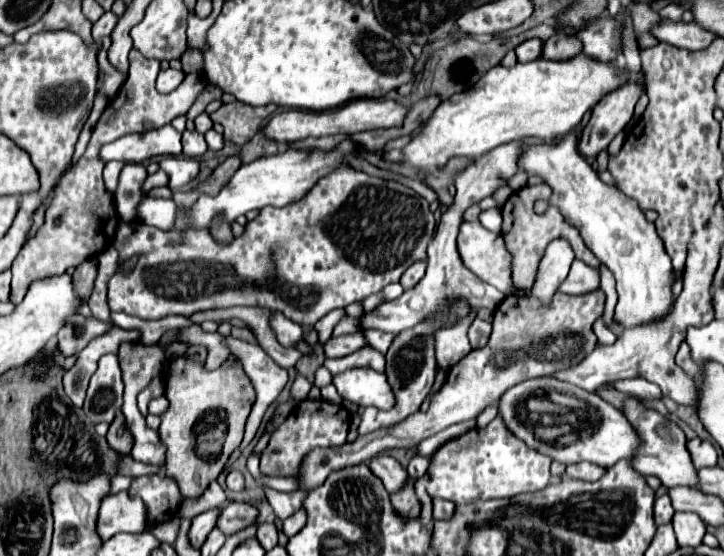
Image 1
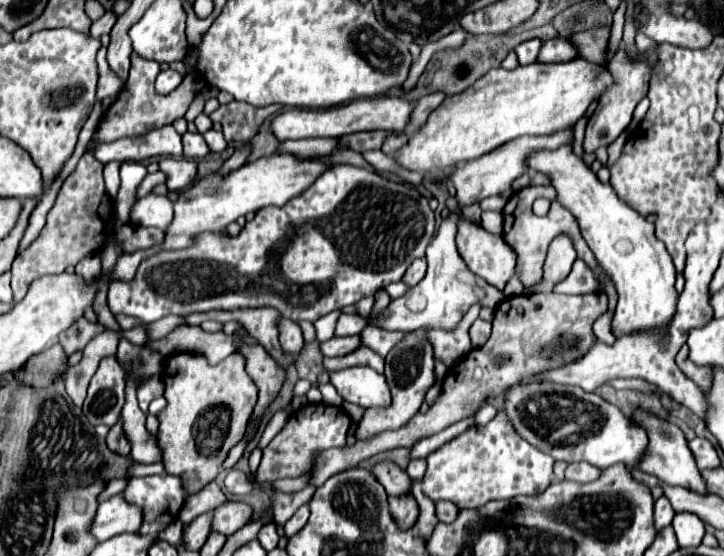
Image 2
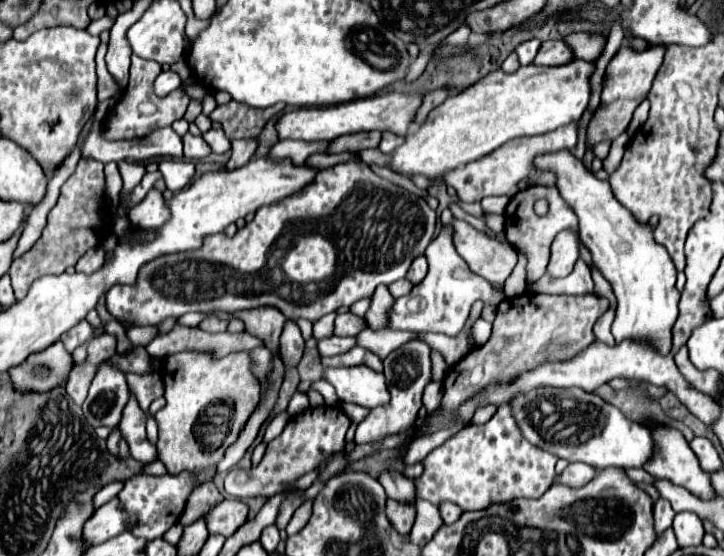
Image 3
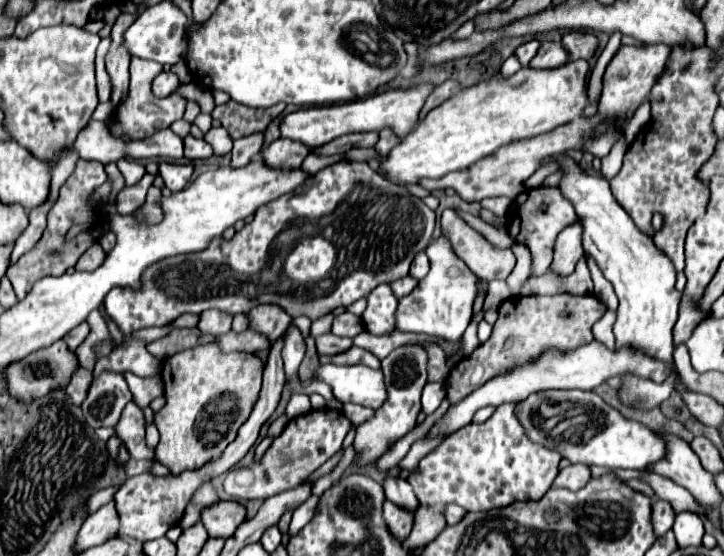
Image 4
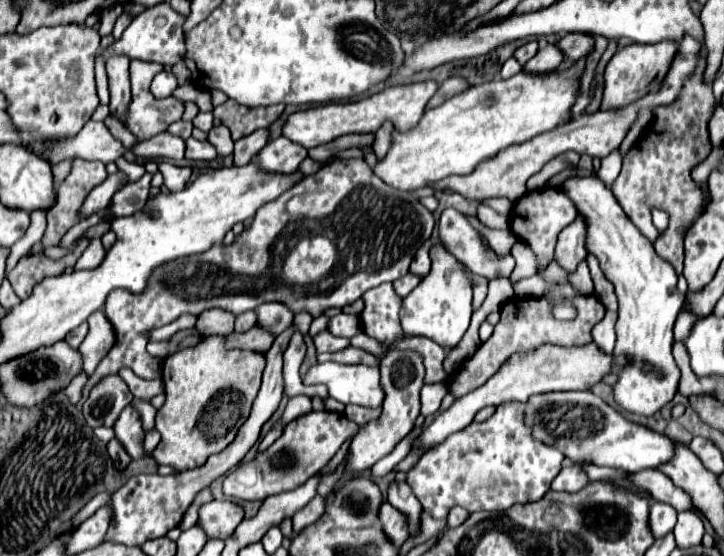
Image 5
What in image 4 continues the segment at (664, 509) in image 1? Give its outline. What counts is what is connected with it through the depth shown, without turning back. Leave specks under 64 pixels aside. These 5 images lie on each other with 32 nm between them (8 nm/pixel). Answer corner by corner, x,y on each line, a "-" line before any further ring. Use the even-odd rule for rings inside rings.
656,500
652,504
652,524
654,524
656,536
664,536
664,532
672,528
674,518
676,518
676,512
672,512
672,506
666,504
664,500

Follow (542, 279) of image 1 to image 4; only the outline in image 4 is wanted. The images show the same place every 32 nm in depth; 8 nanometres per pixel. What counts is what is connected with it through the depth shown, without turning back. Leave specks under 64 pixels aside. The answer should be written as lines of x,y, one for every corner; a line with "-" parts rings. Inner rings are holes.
580,224
564,228
554,242
554,258
550,270
558,276
568,276
574,272
576,262
584,256
582,248
582,228

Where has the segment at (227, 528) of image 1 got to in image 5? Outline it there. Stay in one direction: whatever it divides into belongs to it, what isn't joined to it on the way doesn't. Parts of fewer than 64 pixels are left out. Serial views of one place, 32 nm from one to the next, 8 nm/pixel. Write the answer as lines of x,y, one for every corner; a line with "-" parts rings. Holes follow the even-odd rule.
210,502
200,508
198,524
204,528
208,538
228,538
236,526
244,520
244,510
234,502

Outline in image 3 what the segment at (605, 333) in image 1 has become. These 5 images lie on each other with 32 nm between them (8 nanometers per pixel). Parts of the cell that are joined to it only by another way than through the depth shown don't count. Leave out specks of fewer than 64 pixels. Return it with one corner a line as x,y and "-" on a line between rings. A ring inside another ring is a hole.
608,310
606,314
600,316
600,320
594,324
594,336
604,342
604,344
614,344
614,336
610,332
610,326
612,326
612,320
614,320
614,310

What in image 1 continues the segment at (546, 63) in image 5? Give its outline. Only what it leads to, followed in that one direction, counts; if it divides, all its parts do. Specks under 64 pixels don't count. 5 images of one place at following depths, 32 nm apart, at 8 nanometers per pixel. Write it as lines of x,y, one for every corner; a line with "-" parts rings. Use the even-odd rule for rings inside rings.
556,32
554,36
550,36
544,42
542,58
548,58
548,60
568,60
568,58
580,54
582,48
584,48
582,40
576,34

